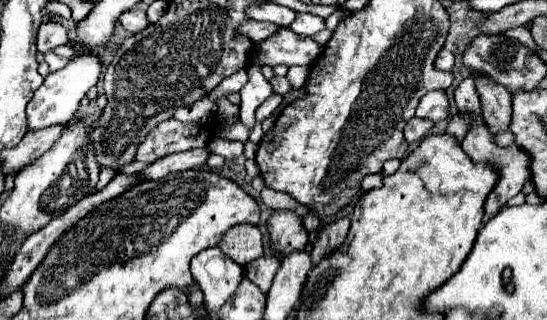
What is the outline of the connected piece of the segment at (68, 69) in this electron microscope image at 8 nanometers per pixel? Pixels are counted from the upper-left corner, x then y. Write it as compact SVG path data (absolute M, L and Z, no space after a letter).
M88 53L82 57L72 57L64 69L50 73L28 103L28 129L42 129L70 121L76 115L86 91L98 83L100 67L102 59L96 53Z

